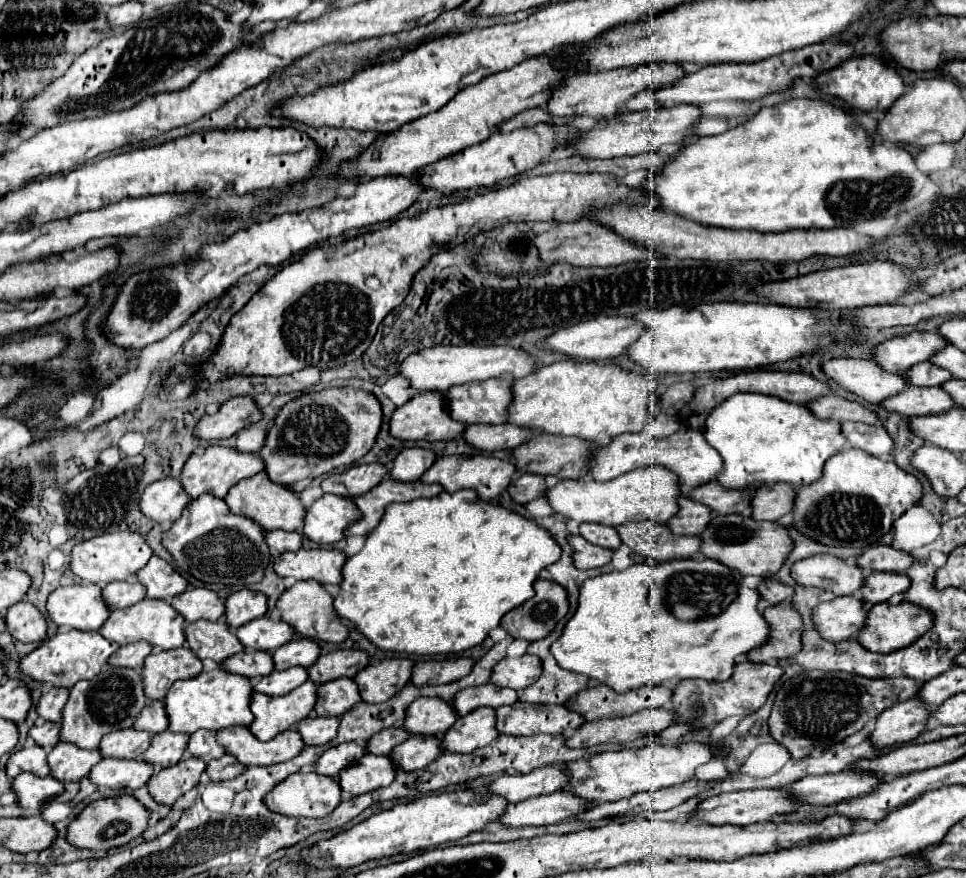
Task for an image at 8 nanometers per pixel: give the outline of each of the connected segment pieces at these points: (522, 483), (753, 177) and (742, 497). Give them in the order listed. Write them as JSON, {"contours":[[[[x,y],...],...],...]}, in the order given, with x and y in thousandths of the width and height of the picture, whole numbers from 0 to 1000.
{"contours":[[[[542,539],[526,552],[526,562],[528,562],[530,571],[534,571],[538,575],[561,566],[563,559],[565,559],[565,552],[563,552],[561,541],[545,541]]],[[[820,113],[803,122],[789,122],[772,142],[708,165],[702,181],[694,183],[677,202],[675,215],[683,222],[689,238],[723,254],[752,261],[816,263],[826,256],[851,261],[882,259],[888,254],[888,247],[890,252],[905,249],[905,240],[907,247],[930,247],[934,243],[932,233],[961,206],[961,197],[948,190],[944,174],[925,165],[907,165],[878,124],[849,113]]],[[[743,548],[729,550],[712,562],[716,571],[723,571],[731,575],[741,587],[756,587],[756,584],[768,584],[776,575],[776,562],[774,559],[752,559],[745,555]]]]}

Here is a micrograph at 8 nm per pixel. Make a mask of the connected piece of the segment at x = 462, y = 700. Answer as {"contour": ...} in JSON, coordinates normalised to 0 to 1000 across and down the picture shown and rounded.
{"contour":[[[507,778],[499,782],[484,782],[474,787],[470,792],[468,805],[474,810],[474,814],[482,814],[495,805],[518,805],[518,803],[530,803],[536,796],[534,787],[530,785],[520,785],[520,782],[509,782]]]}

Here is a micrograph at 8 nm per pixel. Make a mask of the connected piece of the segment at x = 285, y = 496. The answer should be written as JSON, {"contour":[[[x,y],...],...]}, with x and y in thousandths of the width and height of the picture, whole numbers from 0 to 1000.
{"contour":[[[267,539],[251,550],[244,550],[240,555],[240,559],[234,564],[234,575],[240,584],[244,587],[253,587],[257,591],[261,591],[263,596],[267,596],[273,605],[284,605],[284,603],[294,603],[294,605],[306,605],[313,600],[313,587],[315,587],[315,577],[311,575],[306,562],[298,559],[296,555],[290,555],[286,550],[280,550],[280,546],[275,546],[273,539]]]}

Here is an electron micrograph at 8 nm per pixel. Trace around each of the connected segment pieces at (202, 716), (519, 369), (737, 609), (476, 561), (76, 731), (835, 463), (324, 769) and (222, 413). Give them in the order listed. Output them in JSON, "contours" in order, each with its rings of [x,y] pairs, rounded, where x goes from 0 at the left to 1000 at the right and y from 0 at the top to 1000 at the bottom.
{"contours":[[[[224,760],[215,767],[207,767],[201,773],[184,776],[176,782],[170,805],[174,812],[174,833],[178,835],[201,835],[205,830],[226,833],[242,826],[259,826],[261,823],[261,810],[259,810],[259,776],[248,769],[234,767],[232,762]]],[[[451,393],[437,397],[429,404],[422,404],[414,418],[412,425],[422,432],[424,441],[429,445],[453,445],[462,448],[470,438],[487,436],[487,434],[503,434],[507,429],[516,429],[520,425],[532,425],[532,432],[545,429],[553,423],[553,407],[547,404],[540,397],[532,395],[491,395],[491,393],[480,393],[480,395],[468,395],[468,393]]],[[[704,637],[683,644],[658,641],[648,650],[634,650],[609,659],[600,669],[598,694],[586,710],[580,728],[569,735],[576,755],[607,769],[638,789],[660,782],[692,780],[698,784],[710,773],[752,776],[758,769],[760,748],[793,732],[795,719],[789,698],[783,694],[787,678],[778,664],[739,637]]],[[[487,557],[472,559],[472,562],[460,559],[458,564],[451,564],[447,568],[429,568],[429,571],[420,571],[420,573],[406,573],[400,577],[391,600],[379,609],[377,625],[371,632],[364,632],[358,637],[358,646],[354,646],[352,675],[346,680],[346,696],[352,705],[364,707],[364,712],[371,714],[371,719],[395,741],[427,744],[427,746],[441,746],[441,748],[476,744],[476,741],[482,741],[487,737],[497,735],[503,728],[503,723],[507,721],[507,716],[516,714],[518,705],[526,696],[530,696],[536,689],[540,689],[542,685],[547,685],[553,678],[551,664],[555,662],[557,653],[563,646],[567,646],[569,641],[576,641],[580,630],[582,628],[573,618],[573,614],[569,614],[569,609],[565,609],[565,605],[561,605],[561,600],[557,600],[553,593],[542,591],[542,589],[538,589],[538,587],[534,587],[534,584],[530,584],[518,575],[499,573],[493,568],[493,562]]],[[[108,760],[97,773],[81,776],[72,785],[70,801],[64,808],[62,821],[62,844],[77,846],[85,853],[99,853],[104,842],[120,830],[137,828],[139,819],[151,803],[147,792],[147,771],[139,762],[128,760]]],[[[876,509],[855,525],[847,548],[824,557],[820,600],[851,621],[896,625],[907,621],[911,612],[923,603],[925,591],[942,575],[948,575],[952,566],[952,548],[936,539],[925,525],[913,525],[894,514]]],[[[354,846],[350,851],[344,851],[335,855],[329,867],[327,867],[327,880],[329,883],[340,883],[346,885],[354,874],[360,874],[362,869],[369,869],[377,860],[377,851],[371,846]]],[[[240,452],[236,454],[226,470],[211,473],[201,486],[201,498],[205,500],[236,500],[248,489],[271,477],[267,464],[259,452]]]]}

